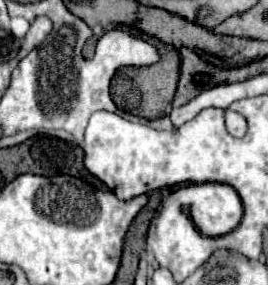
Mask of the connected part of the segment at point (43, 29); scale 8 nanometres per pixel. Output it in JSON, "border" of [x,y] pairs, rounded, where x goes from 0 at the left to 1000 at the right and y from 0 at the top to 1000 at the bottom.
{"border":[[[146,56],[116,77],[116,98],[86,140],[86,182],[108,189],[108,175],[131,175],[190,112],[190,70],[175,56]]]}

